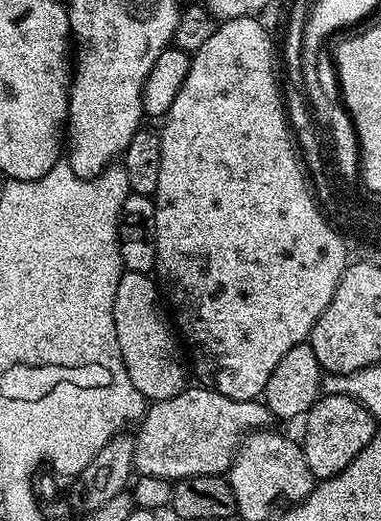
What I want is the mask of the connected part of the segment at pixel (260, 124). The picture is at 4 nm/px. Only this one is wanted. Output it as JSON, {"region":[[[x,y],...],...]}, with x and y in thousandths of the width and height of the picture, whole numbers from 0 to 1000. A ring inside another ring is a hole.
{"region":[[[640,31],[577,40],[549,77],[499,106],[493,142],[423,234],[428,236],[428,250],[423,248],[417,257],[423,338],[412,345],[412,361],[402,374],[407,392],[404,524],[433,566],[436,585],[454,597],[457,624],[496,674],[499,708],[509,724],[512,718],[522,724],[514,727],[530,739],[580,752],[580,760],[601,760],[612,768],[646,772],[677,766],[688,758],[706,722],[717,722],[717,706],[727,706],[727,691],[738,691],[738,683],[748,683],[759,668],[814,651],[816,631],[832,622],[843,599],[864,591],[864,576],[874,576],[874,560],[885,560],[885,545],[913,512],[900,501],[900,476],[890,468],[890,459],[858,441],[848,426],[840,426],[837,413],[829,411],[814,382],[806,380],[793,336],[785,336],[782,317],[774,313],[772,290],[764,290],[764,274],[777,263],[756,232],[748,188],[732,182],[732,157],[722,152],[722,111],[711,106],[711,73],[701,67],[698,54],[677,42],[680,38],[669,31]]]}

